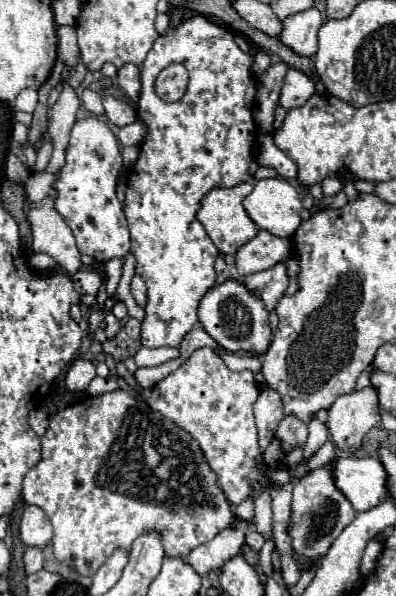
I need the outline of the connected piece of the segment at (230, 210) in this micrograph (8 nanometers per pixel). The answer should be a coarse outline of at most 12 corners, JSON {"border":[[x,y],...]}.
{"border":[[252,181],[212,189],[196,219],[220,253],[258,233],[242,207]]}

